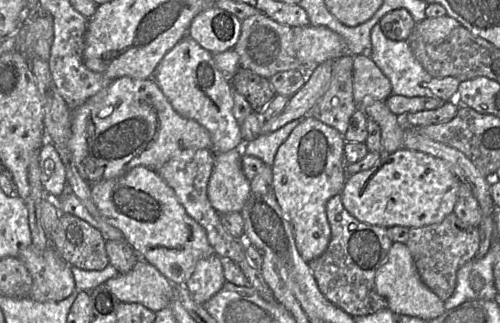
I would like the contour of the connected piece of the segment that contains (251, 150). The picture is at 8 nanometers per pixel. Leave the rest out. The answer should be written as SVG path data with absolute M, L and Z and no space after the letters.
M303 119L293 120L275 132L259 135L254 141L244 143L242 151L248 156L261 159L267 166L271 166L278 148L285 142L290 133Z

